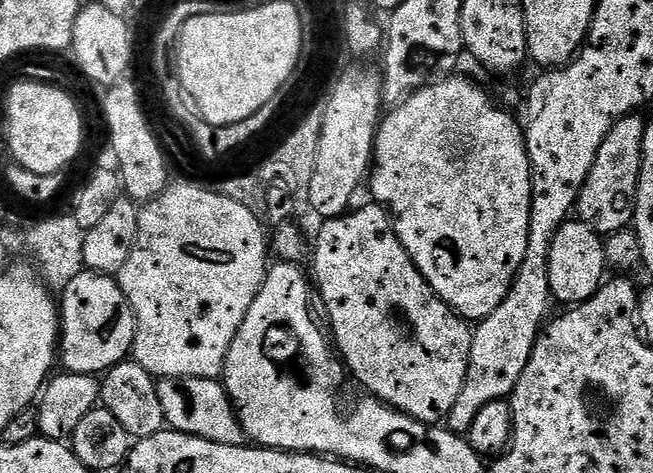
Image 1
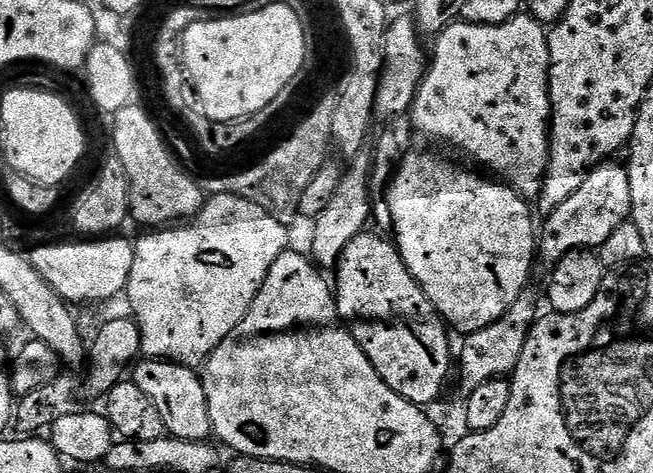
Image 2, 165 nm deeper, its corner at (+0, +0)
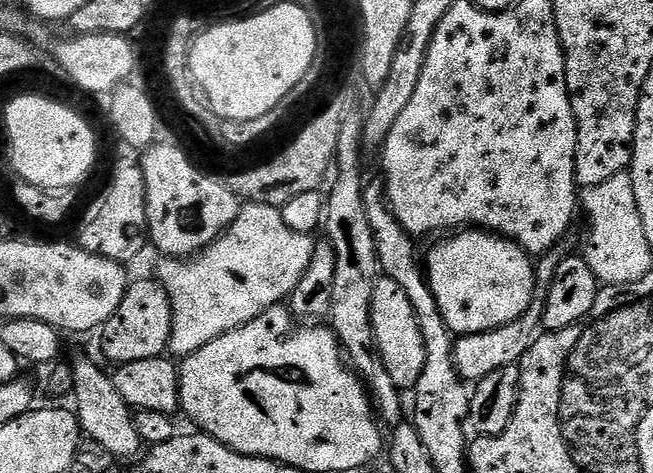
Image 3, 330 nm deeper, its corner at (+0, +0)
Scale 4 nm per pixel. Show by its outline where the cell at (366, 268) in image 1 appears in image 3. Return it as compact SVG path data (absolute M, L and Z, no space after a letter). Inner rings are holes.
M381 275L373 288L372 324L375 346L391 378L401 390L415 389L418 378L422 378L422 368L426 366L426 342L422 340L422 330L418 326L414 306L410 306L410 298L406 298L406 290L402 290L398 282L394 282L386 275Z

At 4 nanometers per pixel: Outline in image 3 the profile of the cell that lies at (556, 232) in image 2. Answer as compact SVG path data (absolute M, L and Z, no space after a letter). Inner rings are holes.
M564 242L555 244L549 252L545 252L543 256L535 261L536 297L532 299L531 306L526 310L526 314L522 314L522 318L518 318L501 328L495 328L489 332L479 332L473 336L462 336L455 341L456 369L459 370L460 377L465 382L478 382L482 378L494 374L494 370L502 370L511 364L519 365L520 359L530 350L530 346L541 331L544 305L548 299L550 286L554 282L554 274L560 263L570 254L570 248L567 248L566 245L567 243Z

